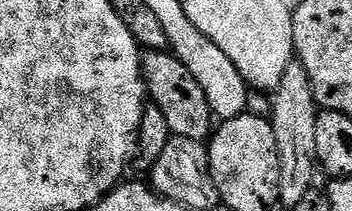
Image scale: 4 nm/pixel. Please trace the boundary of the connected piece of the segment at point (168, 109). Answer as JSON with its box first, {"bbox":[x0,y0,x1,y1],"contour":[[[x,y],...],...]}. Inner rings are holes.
{"bbox":[142,50,214,143],"contour":[[[145,50],[142,70],[147,98],[156,103],[158,109],[162,109],[173,136],[178,139],[190,137],[190,141],[204,143],[214,130],[214,116],[201,86],[194,81],[190,70],[170,50]]]}

